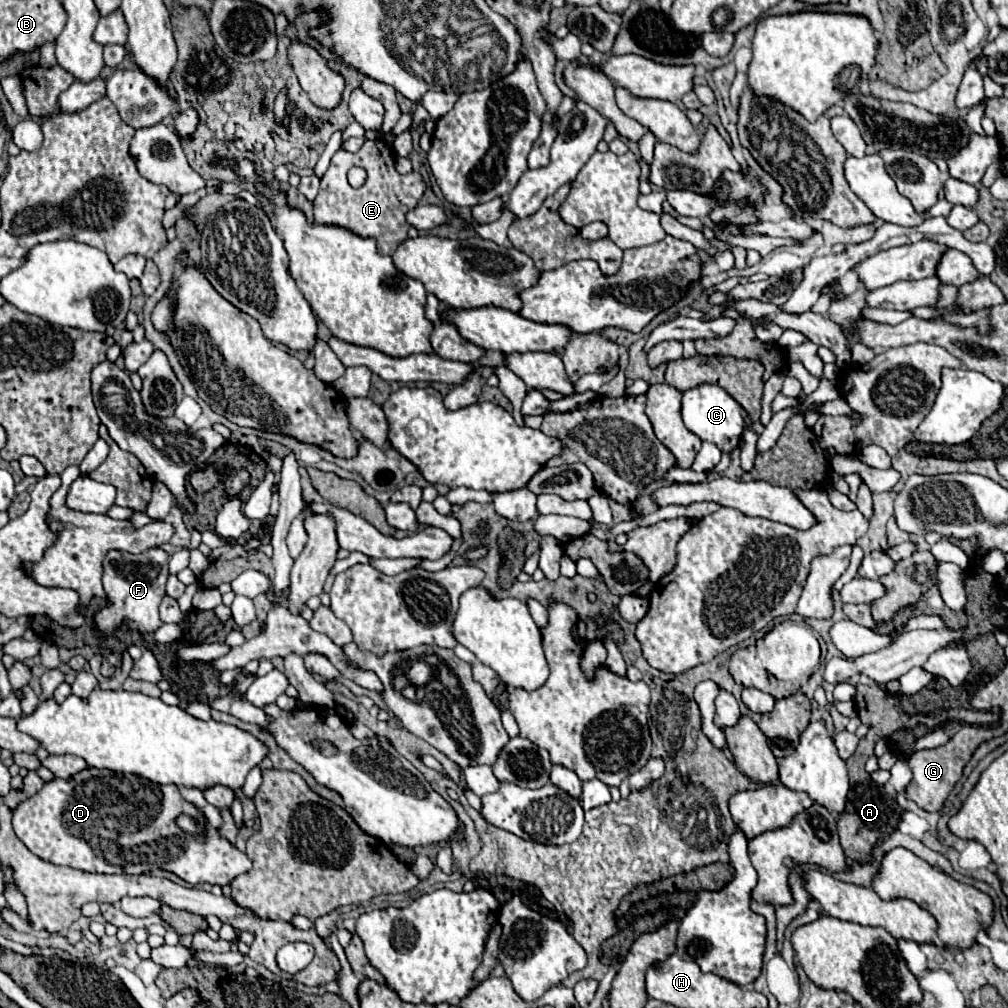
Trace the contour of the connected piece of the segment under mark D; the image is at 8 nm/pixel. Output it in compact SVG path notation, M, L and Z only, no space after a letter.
M89 768L75 778L55 778L47 782L39 794L19 804L13 814L13 828L17 838L39 858L57 864L57 866L71 866L85 872L101 872L101 874L145 874L151 870L167 870L177 874L189 884L231 884L231 880L243 872L251 870L251 860L247 854L239 852L233 844L223 840L219 832L207 826L207 840L203 844L195 842L191 834L183 834L175 826L175 818L179 814L201 814L199 808L187 804L181 796L177 786L163 786L153 784L145 778L135 774L119 774L111 770Z

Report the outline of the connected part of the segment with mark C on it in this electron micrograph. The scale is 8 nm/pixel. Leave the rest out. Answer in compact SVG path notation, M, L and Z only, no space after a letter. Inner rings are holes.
M701 384L695 390L683 392L683 422L693 434L715 444L723 454L731 454L739 446L745 428L741 406L723 388L711 384Z

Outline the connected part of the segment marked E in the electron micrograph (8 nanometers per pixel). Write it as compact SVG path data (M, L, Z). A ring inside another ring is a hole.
M369 140L355 154L339 150L331 160L329 170L321 178L321 190L313 200L315 224L333 224L347 228L361 238L375 238L377 252L381 256L391 256L397 246L407 240L409 224L405 222L405 214L417 206L419 198L425 192L421 174L411 172L401 176L395 170L393 156L393 148L383 140ZM353 166L361 166L367 170L367 182L361 188L351 188L347 182L347 170Z

